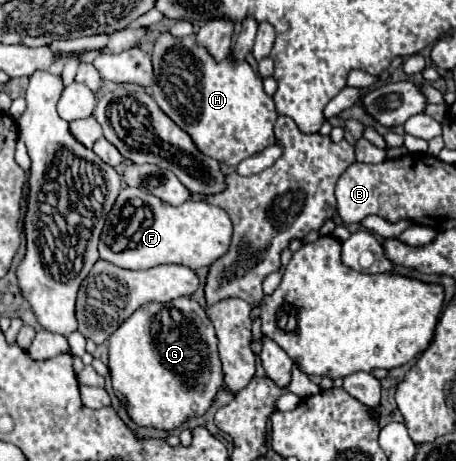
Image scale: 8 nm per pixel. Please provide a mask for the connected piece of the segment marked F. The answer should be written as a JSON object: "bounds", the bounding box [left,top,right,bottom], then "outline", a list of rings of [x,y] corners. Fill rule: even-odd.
{"bounds":[99,187,231,271],"outline":[[[125,187],[107,215],[99,239],[99,257],[123,269],[151,269],[175,263],[195,271],[211,265],[211,261],[217,261],[227,253],[231,233],[231,219],[215,205],[189,199],[183,205],[173,207],[151,193]]]}

